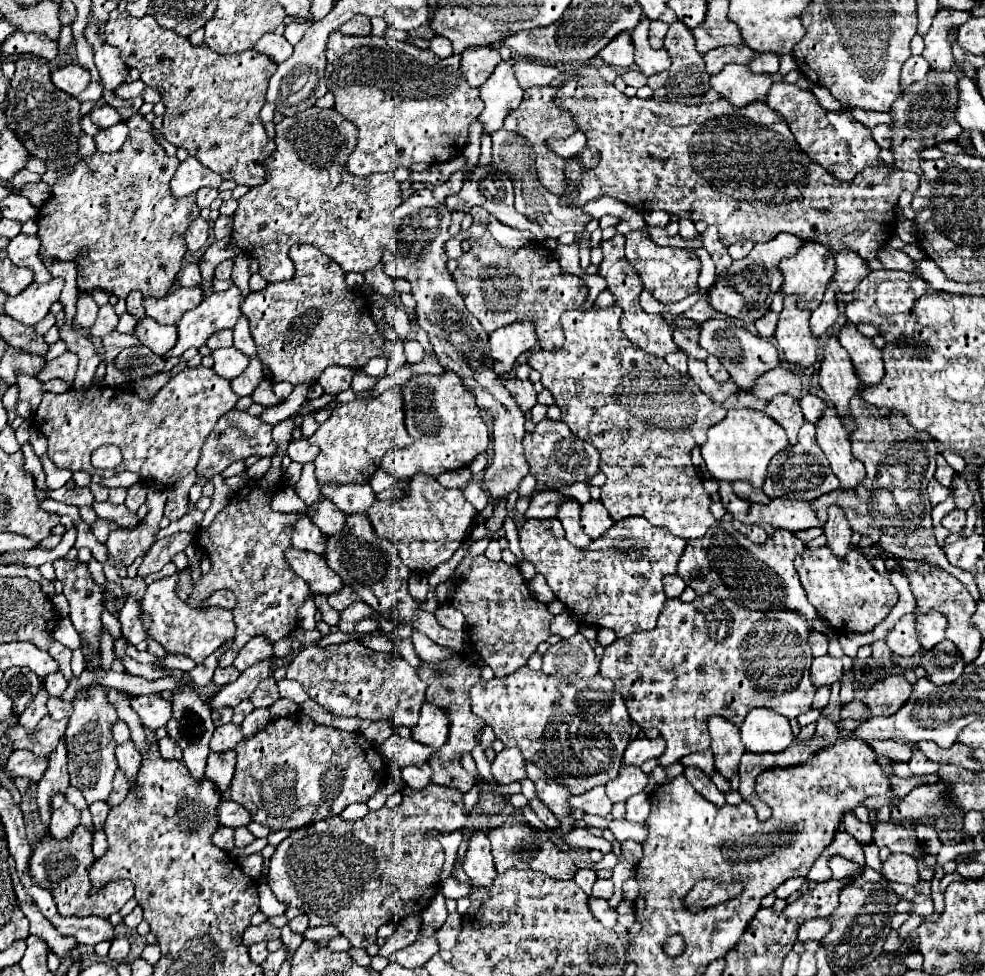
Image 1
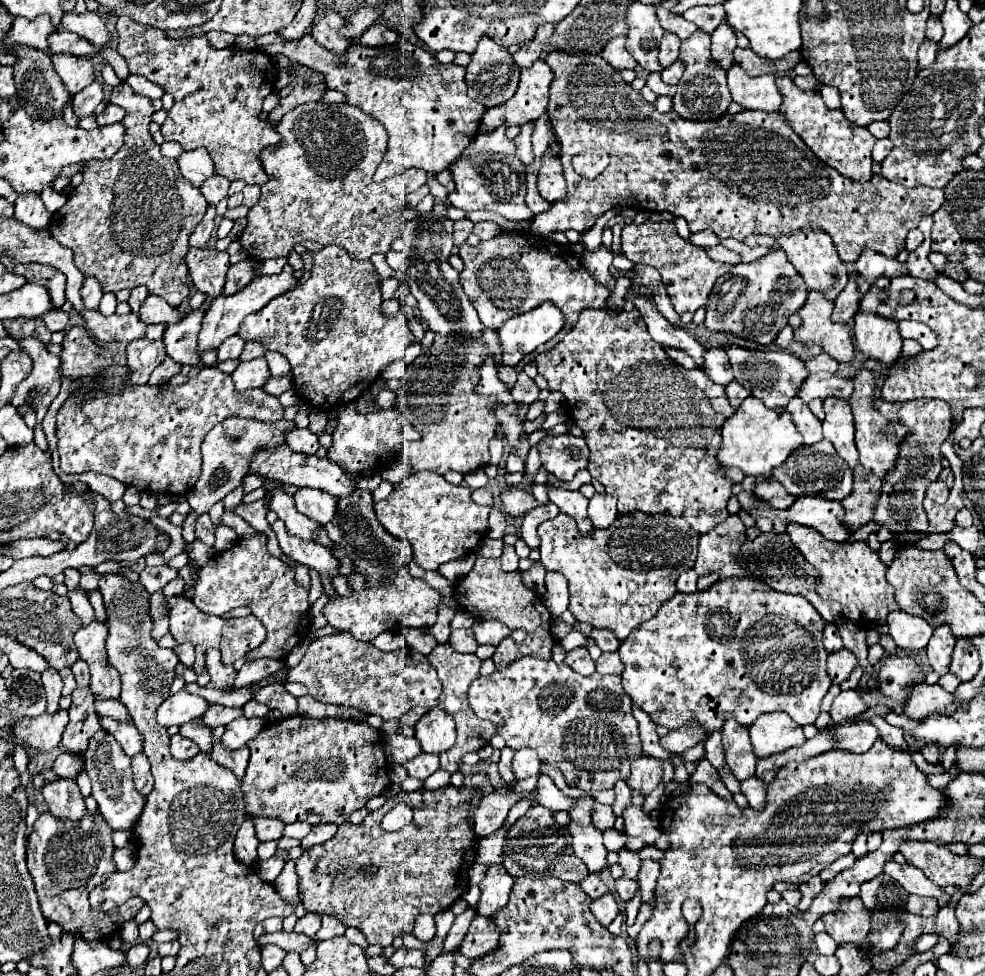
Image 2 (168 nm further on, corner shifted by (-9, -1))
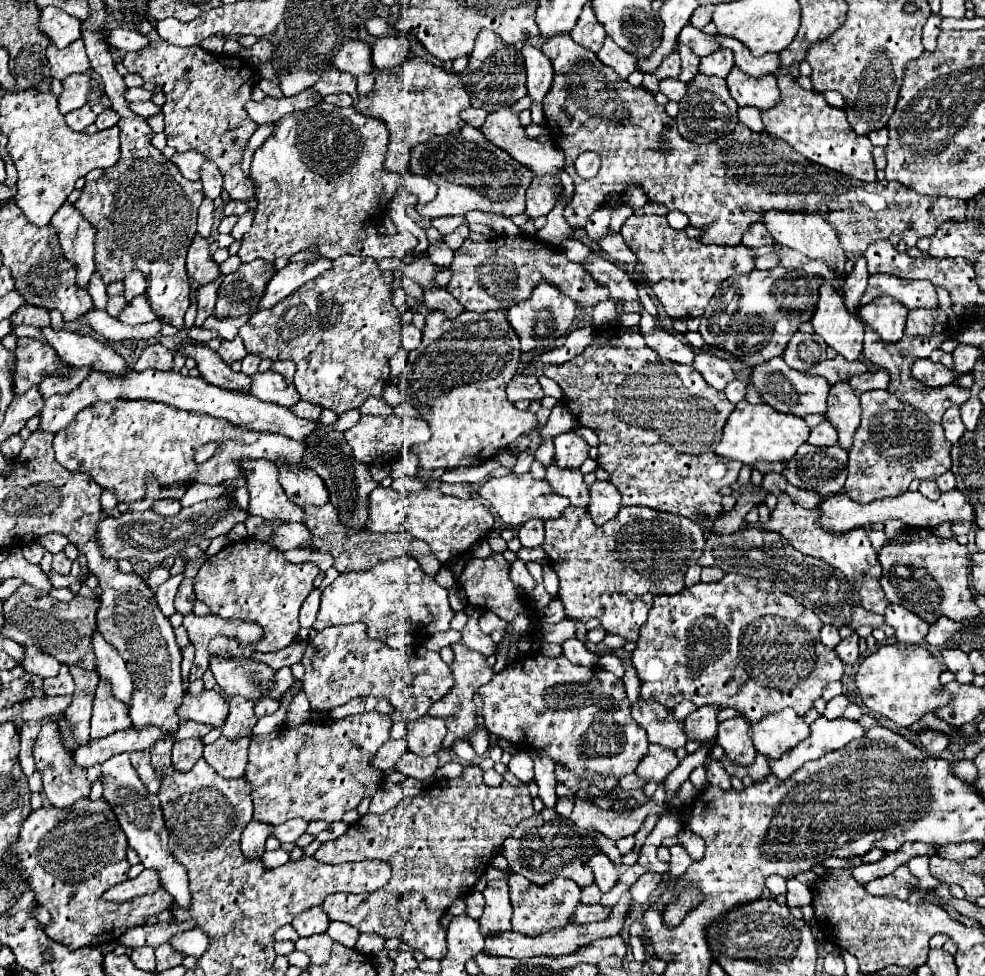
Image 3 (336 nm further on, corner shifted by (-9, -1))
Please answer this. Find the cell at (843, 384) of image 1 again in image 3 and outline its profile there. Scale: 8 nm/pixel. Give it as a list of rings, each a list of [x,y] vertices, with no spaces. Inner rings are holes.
[[[873,389],[861,397],[861,425],[855,431],[853,447],[849,449],[849,475],[845,493],[857,503],[901,495],[909,489],[913,477],[935,479],[951,467],[951,443],[943,437],[941,425],[935,425],[927,415],[911,405],[891,397],[883,389]]]

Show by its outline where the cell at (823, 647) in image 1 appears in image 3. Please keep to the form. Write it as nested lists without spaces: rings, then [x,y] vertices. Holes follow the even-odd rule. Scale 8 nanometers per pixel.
[[[823,625],[823,629],[821,629],[821,643],[833,649],[839,641],[841,641],[841,637],[839,637],[839,629],[833,627],[833,625]]]

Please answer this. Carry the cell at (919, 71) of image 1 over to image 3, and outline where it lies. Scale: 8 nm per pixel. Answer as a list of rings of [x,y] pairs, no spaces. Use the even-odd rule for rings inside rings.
[[[931,13],[931,17],[927,19],[927,23],[923,27],[923,47],[925,47],[925,51],[933,51],[937,47],[937,37],[941,33],[939,23],[941,23],[941,17]]]

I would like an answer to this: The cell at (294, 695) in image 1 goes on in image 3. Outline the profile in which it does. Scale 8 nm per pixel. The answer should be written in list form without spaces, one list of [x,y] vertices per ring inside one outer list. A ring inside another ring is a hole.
[[[299,691],[291,705],[289,705],[289,713],[287,713],[287,725],[289,727],[295,727],[295,725],[301,725],[305,721],[309,721],[309,715],[311,715],[311,707],[309,707],[309,701],[305,697],[303,691]]]

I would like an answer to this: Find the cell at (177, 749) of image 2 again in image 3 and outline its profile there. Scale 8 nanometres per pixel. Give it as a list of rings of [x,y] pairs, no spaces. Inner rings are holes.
[[[185,739],[185,741],[175,741],[171,761],[177,771],[189,771],[193,763],[201,757],[203,753],[203,743],[199,739]]]

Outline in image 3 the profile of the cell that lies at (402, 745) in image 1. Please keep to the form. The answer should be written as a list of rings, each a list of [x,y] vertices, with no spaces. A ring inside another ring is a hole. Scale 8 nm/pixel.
[[[389,739],[389,741],[387,741],[387,743],[377,751],[377,755],[373,757],[371,763],[377,765],[377,769],[381,769],[381,771],[393,769],[405,751],[409,751],[405,739],[399,739],[399,741]]]

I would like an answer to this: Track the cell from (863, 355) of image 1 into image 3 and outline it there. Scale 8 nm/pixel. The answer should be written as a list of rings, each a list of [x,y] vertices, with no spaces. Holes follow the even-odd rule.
[[[881,297],[867,305],[861,305],[859,317],[885,343],[897,343],[897,339],[901,339],[905,333],[907,309],[891,297]]]

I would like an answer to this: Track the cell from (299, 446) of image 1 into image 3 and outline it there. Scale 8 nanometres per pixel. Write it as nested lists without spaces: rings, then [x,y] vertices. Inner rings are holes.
[[[131,369],[129,373],[123,373],[115,379],[109,377],[107,373],[89,373],[89,377],[77,389],[65,393],[65,395],[49,397],[45,401],[45,407],[43,407],[41,415],[39,415],[41,417],[41,427],[39,429],[49,431],[49,433],[57,433],[59,429],[65,429],[73,421],[73,417],[77,417],[77,413],[81,409],[87,409],[87,407],[91,407],[95,403],[101,403],[101,401],[115,401],[115,399],[161,401],[161,403],[169,403],[177,409],[207,413],[207,415],[213,415],[213,417],[223,417],[223,419],[227,419],[235,425],[245,425],[249,429],[279,433],[279,435],[285,435],[285,437],[301,441],[301,443],[305,443],[305,437],[309,437],[309,433],[313,433],[315,427],[317,427],[317,423],[293,415],[291,409],[259,401],[253,395],[241,395],[241,393],[233,393],[229,389],[221,389],[217,385],[209,385],[201,377],[193,379],[189,375],[181,375],[181,373],[173,373],[173,371],[155,371],[155,369],[135,371],[135,369]]]

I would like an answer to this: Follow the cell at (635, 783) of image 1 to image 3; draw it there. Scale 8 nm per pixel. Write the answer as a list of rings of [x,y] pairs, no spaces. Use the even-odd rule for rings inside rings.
[[[649,745],[649,753],[641,759],[641,765],[637,767],[637,775],[649,783],[661,783],[675,767],[679,765],[679,759],[675,757],[675,751],[659,747],[659,745]]]

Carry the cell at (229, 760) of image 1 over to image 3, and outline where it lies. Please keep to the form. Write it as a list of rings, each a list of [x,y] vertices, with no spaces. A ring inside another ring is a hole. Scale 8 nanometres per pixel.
[[[219,737],[215,743],[205,745],[203,759],[221,775],[227,779],[243,777],[247,767],[247,747],[249,737],[229,741],[227,737]]]

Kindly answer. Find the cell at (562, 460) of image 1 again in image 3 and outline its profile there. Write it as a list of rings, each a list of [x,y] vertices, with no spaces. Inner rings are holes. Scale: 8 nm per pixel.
[[[573,431],[561,433],[553,439],[555,455],[553,461],[561,465],[561,469],[579,469],[581,463],[589,457],[589,445],[581,437],[577,437]]]

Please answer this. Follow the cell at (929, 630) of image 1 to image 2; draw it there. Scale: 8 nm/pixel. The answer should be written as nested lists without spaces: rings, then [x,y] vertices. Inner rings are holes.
[[[939,625],[929,641],[929,645],[925,647],[927,657],[931,667],[939,673],[945,675],[949,673],[949,663],[951,663],[951,655],[953,655],[953,647],[955,647],[955,637],[949,629],[949,625]]]

